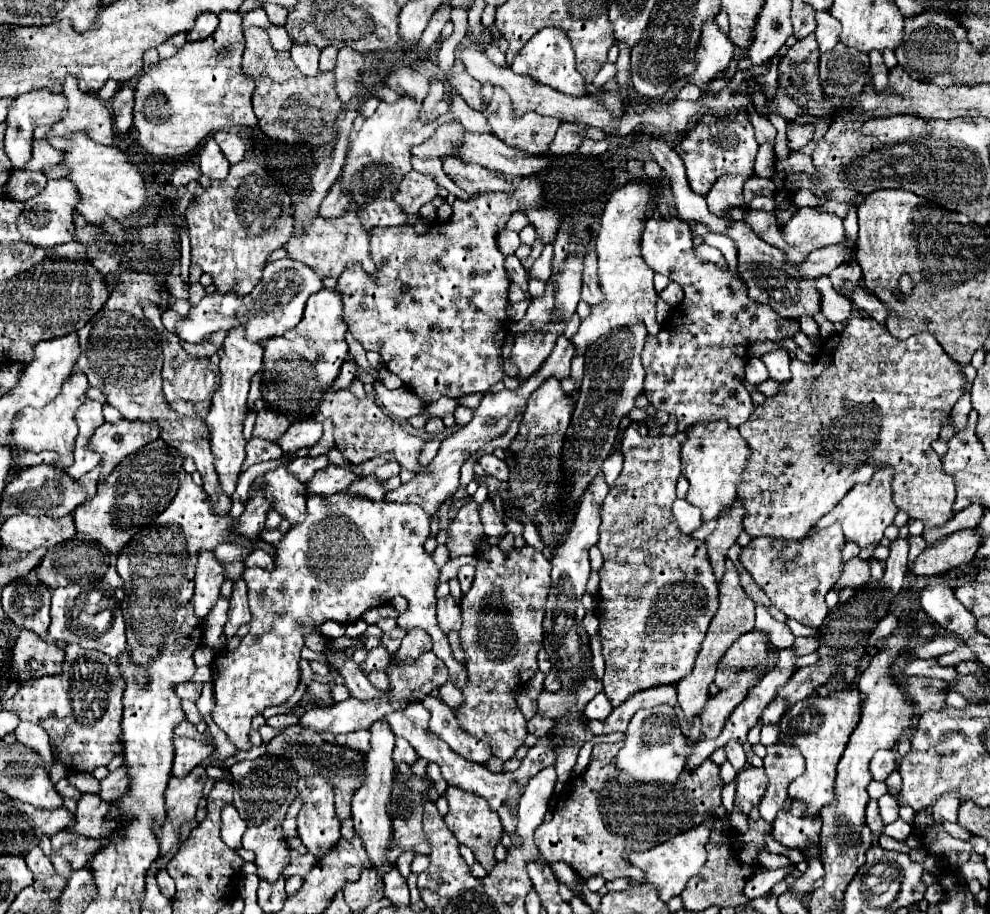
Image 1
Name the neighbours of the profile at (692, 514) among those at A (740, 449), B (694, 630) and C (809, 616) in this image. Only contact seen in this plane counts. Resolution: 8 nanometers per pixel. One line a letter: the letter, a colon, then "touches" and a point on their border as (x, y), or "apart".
A: touches (697, 508)
B: touches (676, 520)
C: apart

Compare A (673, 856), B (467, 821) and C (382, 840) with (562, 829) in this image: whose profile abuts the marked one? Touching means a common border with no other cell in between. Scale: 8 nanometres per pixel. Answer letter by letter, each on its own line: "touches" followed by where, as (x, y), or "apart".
A: touches (666, 841)
B: apart
C: apart

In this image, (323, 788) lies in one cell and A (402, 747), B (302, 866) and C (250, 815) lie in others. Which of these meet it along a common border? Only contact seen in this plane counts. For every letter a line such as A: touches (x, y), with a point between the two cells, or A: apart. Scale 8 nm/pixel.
A: apart
B: touches (313, 855)
C: touches (298, 787)

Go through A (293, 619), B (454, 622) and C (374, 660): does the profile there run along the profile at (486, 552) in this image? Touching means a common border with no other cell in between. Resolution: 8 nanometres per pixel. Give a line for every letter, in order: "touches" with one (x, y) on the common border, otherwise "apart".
A: touches (467, 676)
B: touches (461, 616)
C: apart

